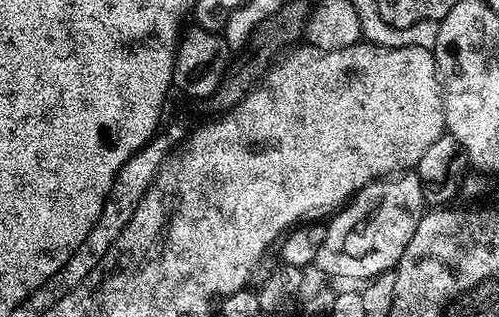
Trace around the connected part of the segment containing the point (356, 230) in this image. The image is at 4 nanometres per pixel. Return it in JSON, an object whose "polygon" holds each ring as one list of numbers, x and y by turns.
{"polygon":[[405,172,396,180,378,180,364,186,348,204,328,219,327,224,333,230,325,226,329,242,323,240,323,244,319,244,320,266,325,266,321,274,333,270,329,276,333,280,368,280,385,270,394,269,403,256,403,248,411,244,411,236,415,236,415,228,419,228,419,220,425,209,425,197,416,173]]}

